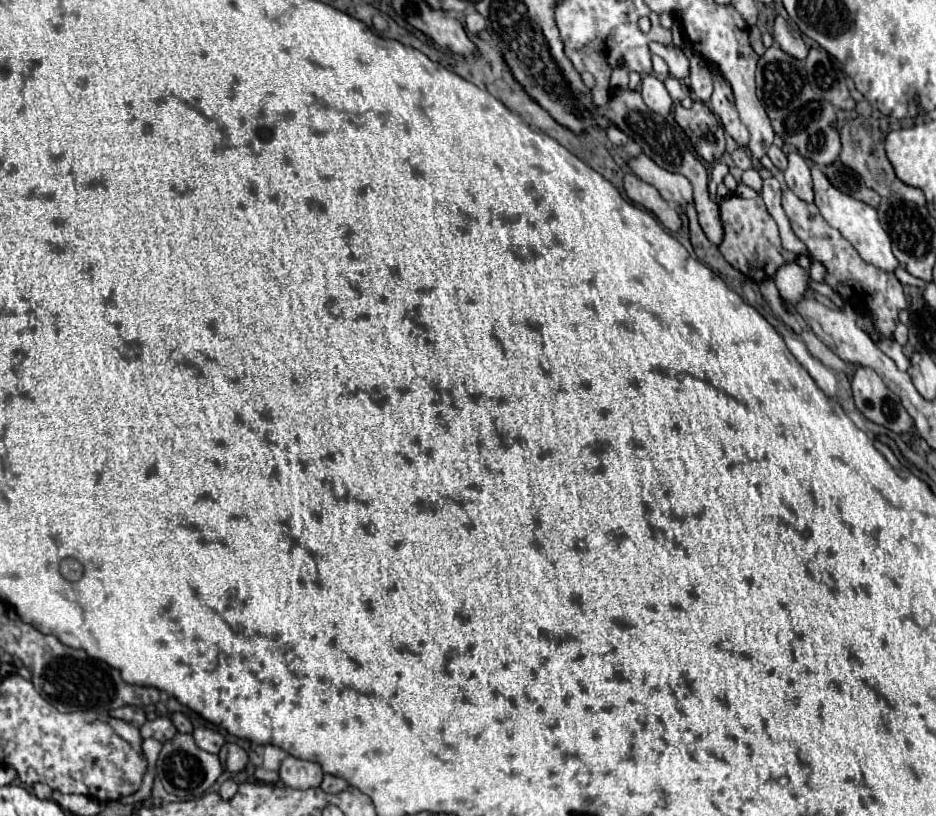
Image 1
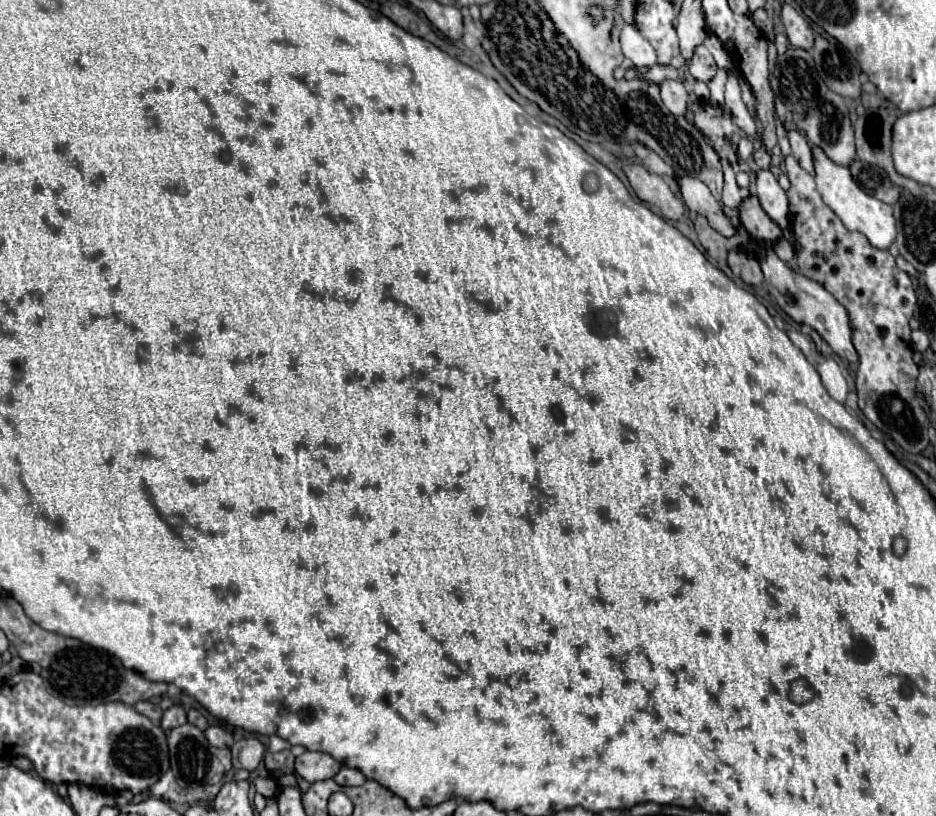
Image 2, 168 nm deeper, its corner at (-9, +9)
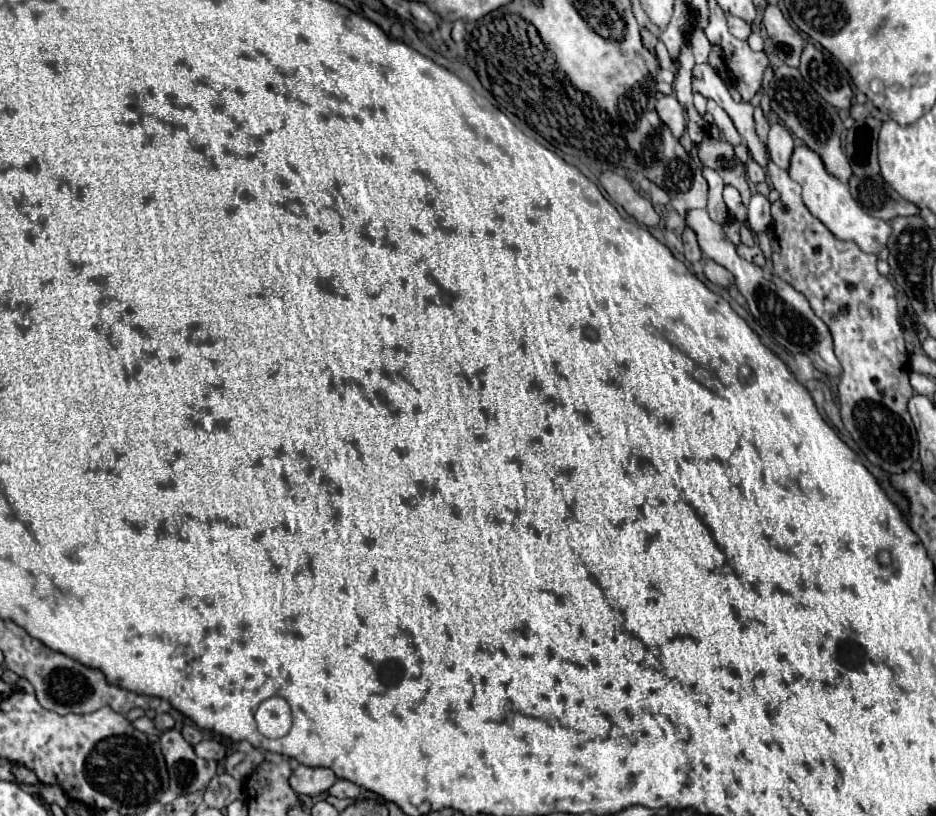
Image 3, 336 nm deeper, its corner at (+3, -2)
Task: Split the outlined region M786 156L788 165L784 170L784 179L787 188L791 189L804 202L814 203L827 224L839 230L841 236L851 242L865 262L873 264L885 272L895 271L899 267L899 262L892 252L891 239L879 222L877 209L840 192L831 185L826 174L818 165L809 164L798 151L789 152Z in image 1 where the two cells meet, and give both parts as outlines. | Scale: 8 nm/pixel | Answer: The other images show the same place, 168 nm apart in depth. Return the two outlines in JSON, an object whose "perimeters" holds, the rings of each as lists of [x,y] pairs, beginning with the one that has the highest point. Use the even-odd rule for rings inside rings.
{"perimeters":[[[[798,151],[789,152],[786,156],[788,165],[787,169],[784,170],[784,179],[787,188],[791,189],[804,202],[814,203],[811,164]]],[[[811,164],[810,171],[814,187],[814,204],[827,224],[839,230],[841,236],[851,242],[865,262],[873,264],[873,266],[877,266],[885,272],[895,271],[899,267],[899,262],[892,252],[891,239],[879,222],[877,209],[852,198],[848,194],[844,194],[844,192],[840,192],[835,186],[831,185],[826,174],[818,165]]]]}

